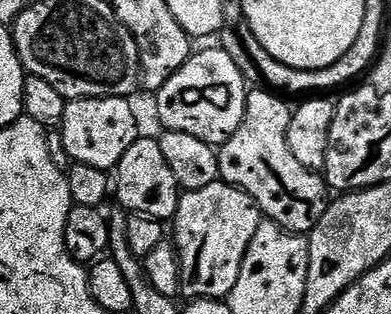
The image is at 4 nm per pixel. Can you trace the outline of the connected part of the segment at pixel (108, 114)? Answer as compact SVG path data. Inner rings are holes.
M75 99L67 102L64 121L60 128L67 155L75 163L92 165L110 173L140 137L138 119L130 108L131 100L125 99Z

